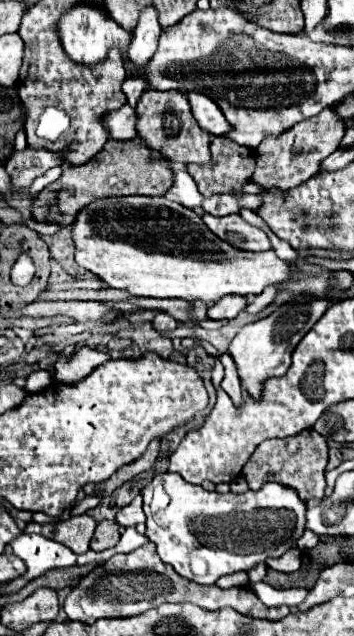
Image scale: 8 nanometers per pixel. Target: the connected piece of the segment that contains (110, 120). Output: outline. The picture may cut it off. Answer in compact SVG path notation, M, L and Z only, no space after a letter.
M128 104L102 116L102 124L106 126L112 140L132 140L136 136L134 120L134 108L130 108Z

